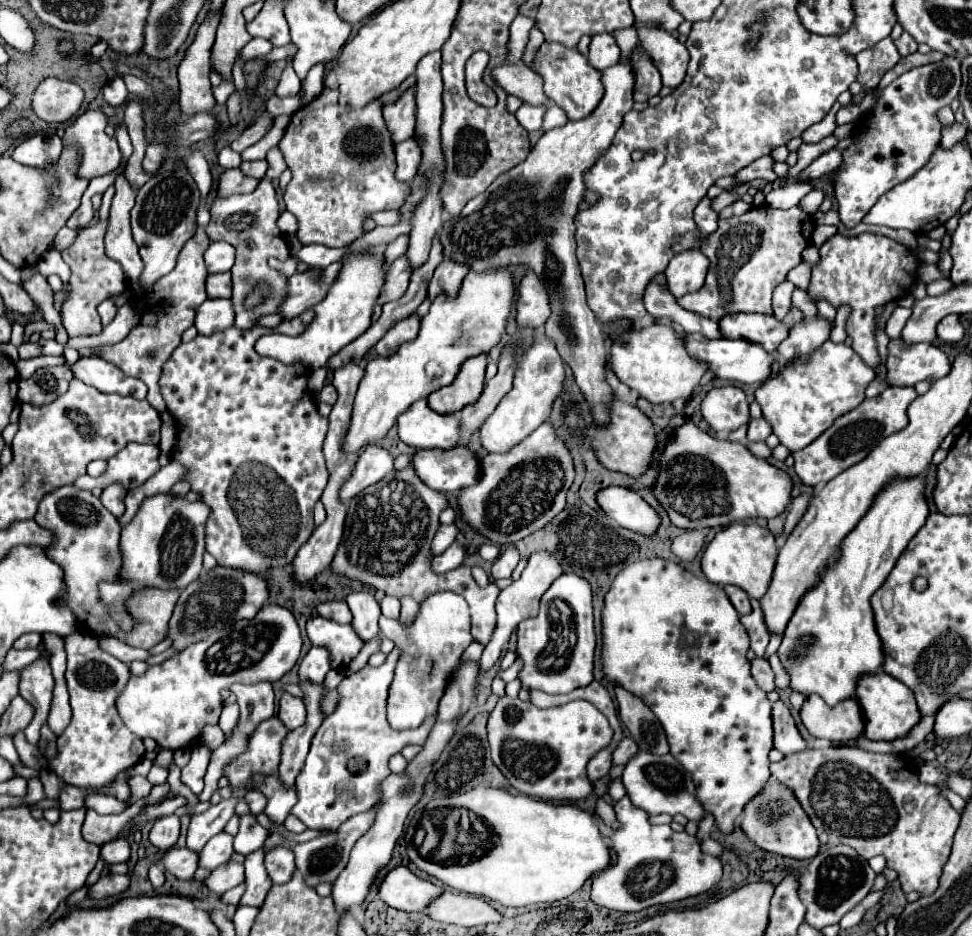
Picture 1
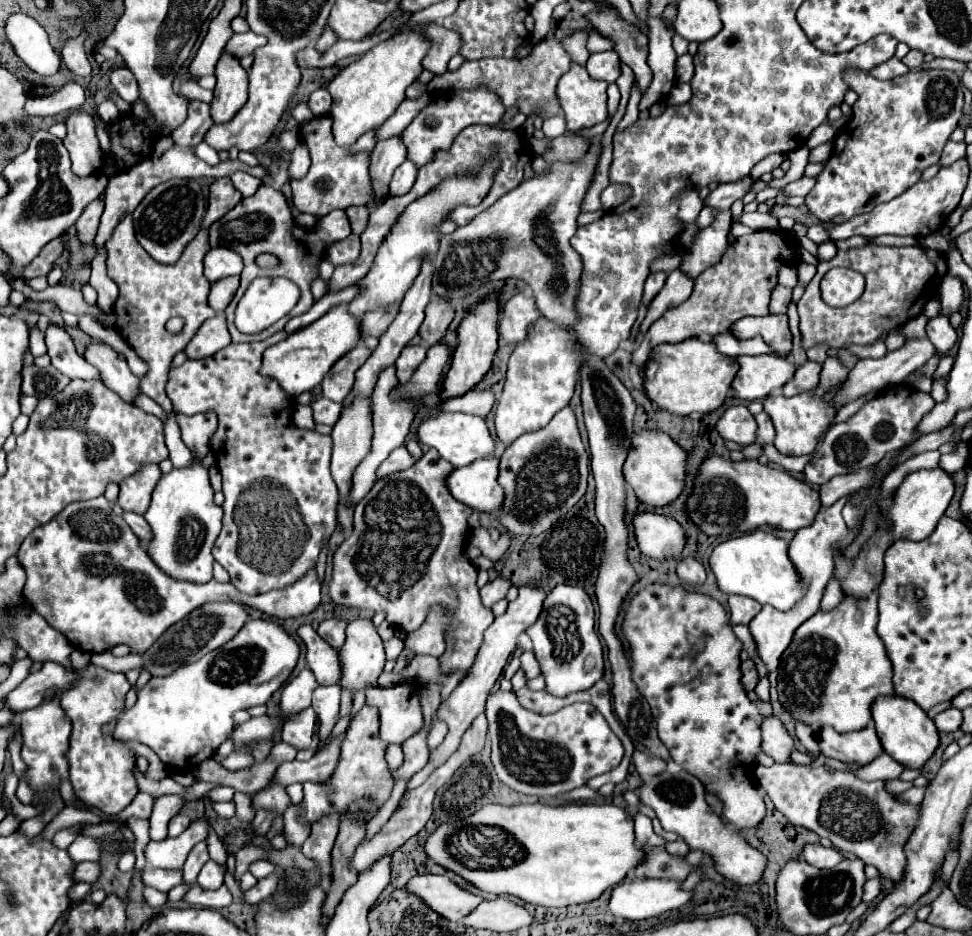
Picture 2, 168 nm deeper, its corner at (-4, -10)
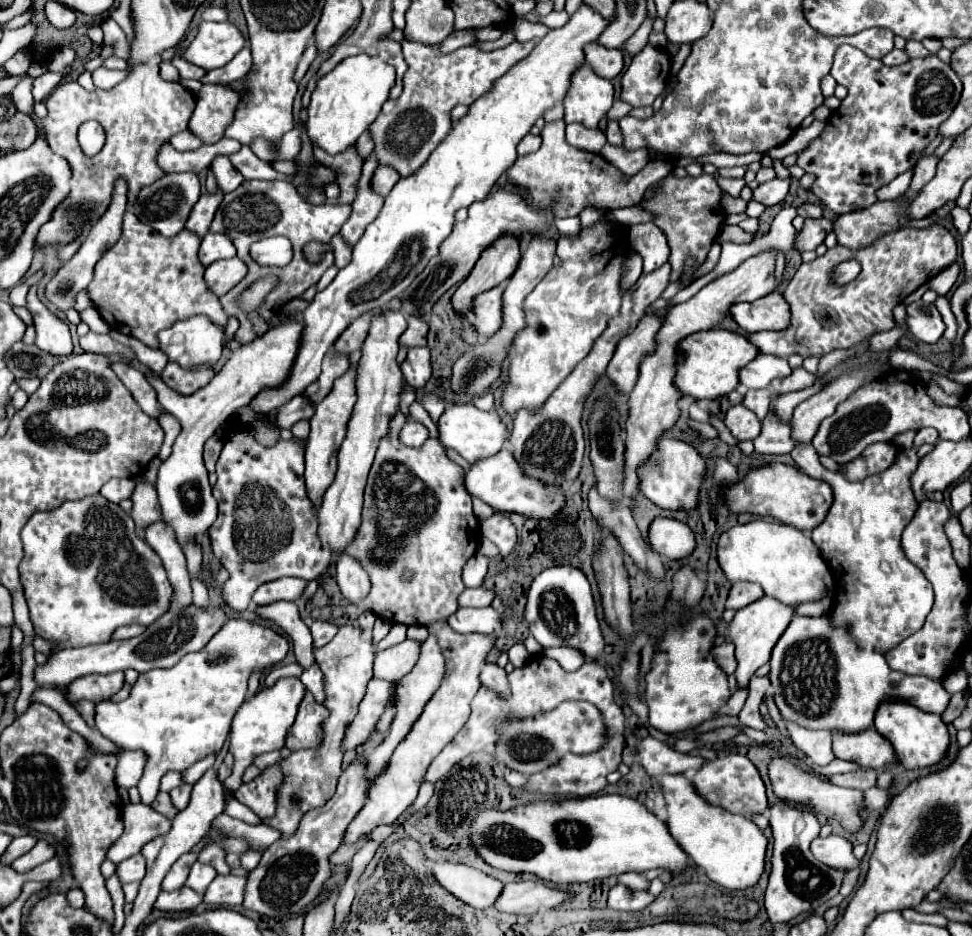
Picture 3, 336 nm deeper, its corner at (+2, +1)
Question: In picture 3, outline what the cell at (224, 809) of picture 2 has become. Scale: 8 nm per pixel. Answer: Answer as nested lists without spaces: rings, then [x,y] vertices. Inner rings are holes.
[[[296,676],[280,678],[280,680],[276,680],[276,684],[272,688],[260,690],[254,698],[246,700],[240,706],[240,710],[236,712],[236,716],[232,720],[232,730],[230,730],[230,750],[228,752],[234,756],[234,770],[228,776],[228,780],[224,782],[226,790],[236,792],[240,788],[242,772],[252,764],[252,758],[256,754],[280,750],[284,746],[286,732],[294,724],[296,710],[298,710],[298,704],[302,702],[304,694],[306,694],[306,688],[300,682],[300,678],[296,678]]]

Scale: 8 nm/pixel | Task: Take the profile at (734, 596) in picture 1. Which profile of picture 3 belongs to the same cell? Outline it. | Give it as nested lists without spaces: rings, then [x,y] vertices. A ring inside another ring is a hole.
[[[736,582],[730,588],[728,600],[726,600],[726,608],[740,610],[740,608],[756,602],[762,596],[764,596],[764,592],[762,592],[762,588],[758,584],[752,584],[752,582]]]

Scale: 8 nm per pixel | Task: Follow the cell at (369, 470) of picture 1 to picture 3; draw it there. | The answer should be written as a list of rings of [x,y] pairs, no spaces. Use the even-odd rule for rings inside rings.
[[[406,422],[400,432],[400,442],[410,448],[420,448],[428,438],[428,430],[420,422]]]

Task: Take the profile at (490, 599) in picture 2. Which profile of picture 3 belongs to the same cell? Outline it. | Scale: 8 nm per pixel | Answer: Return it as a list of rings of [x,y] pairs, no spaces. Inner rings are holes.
[[[478,586],[478,588],[466,588],[462,592],[462,596],[458,598],[458,606],[464,608],[464,606],[474,606],[474,608],[484,608],[484,606],[490,606],[492,600],[494,600],[494,590],[490,588],[484,588],[484,586]]]

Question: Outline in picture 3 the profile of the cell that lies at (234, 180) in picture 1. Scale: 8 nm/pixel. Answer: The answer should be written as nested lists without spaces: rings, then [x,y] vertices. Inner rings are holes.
[[[216,190],[214,194],[204,192],[200,196],[200,200],[194,204],[194,208],[190,212],[190,218],[186,222],[186,228],[192,230],[192,232],[196,232],[196,234],[200,234],[200,236],[204,236],[208,232],[210,220],[214,218],[214,212],[220,206],[222,198],[224,198],[224,192],[222,190]]]

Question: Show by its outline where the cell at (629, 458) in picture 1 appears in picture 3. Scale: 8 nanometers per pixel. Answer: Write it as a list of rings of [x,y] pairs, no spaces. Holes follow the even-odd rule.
[[[662,434],[656,442],[654,454],[638,468],[640,492],[660,508],[690,510],[698,502],[698,490],[706,472],[706,460],[690,444]]]

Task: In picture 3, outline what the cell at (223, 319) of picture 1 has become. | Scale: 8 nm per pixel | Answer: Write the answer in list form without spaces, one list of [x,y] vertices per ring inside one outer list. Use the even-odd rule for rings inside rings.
[[[208,316],[180,320],[158,334],[160,350],[184,368],[204,362],[214,364],[222,352],[222,338],[222,326],[212,322]]]

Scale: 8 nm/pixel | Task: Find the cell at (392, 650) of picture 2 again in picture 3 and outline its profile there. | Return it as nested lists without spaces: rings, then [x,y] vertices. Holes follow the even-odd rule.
[[[376,618],[376,624],[374,624],[374,644],[378,644],[390,632],[390,626],[392,626],[392,622],[388,622],[384,618]]]

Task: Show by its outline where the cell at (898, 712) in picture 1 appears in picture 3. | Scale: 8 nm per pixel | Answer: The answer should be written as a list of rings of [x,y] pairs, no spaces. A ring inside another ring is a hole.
[[[884,700],[876,710],[874,726],[886,740],[890,740],[894,754],[896,754],[896,760],[904,768],[910,768],[910,770],[912,768],[926,768],[926,766],[940,762],[944,758],[944,752],[950,742],[948,728],[940,716],[922,712],[914,704],[902,702],[902,700]]]

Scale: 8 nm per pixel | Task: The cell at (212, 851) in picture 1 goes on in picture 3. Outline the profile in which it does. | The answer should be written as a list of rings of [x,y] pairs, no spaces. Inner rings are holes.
[[[196,862],[196,864],[190,868],[190,876],[188,876],[188,880],[186,880],[186,886],[194,888],[196,892],[206,892],[206,888],[208,888],[208,884],[214,880],[214,876],[216,876],[214,866]]]

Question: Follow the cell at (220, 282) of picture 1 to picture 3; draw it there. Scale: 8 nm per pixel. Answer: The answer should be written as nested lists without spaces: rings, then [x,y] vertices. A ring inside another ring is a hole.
[[[240,258],[218,260],[206,268],[204,280],[216,296],[224,296],[246,276],[246,264]]]

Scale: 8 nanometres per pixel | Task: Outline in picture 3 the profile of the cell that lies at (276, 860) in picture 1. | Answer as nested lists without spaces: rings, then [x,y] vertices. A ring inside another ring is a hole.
[[[217,875],[204,894],[204,902],[210,906],[240,908],[244,902],[248,876]]]

